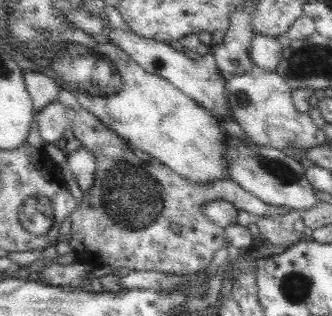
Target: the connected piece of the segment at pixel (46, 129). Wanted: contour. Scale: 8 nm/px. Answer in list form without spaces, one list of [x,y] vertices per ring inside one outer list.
[[[58,100],[48,104],[35,114],[38,130],[46,143],[55,143],[64,137],[64,130],[69,126],[65,106]]]

